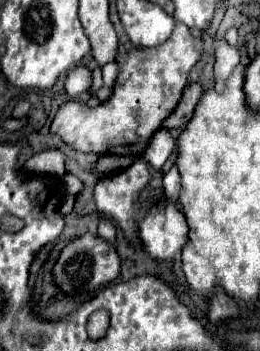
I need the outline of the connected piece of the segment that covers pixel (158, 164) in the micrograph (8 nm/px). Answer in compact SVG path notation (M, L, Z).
M161 129L161 131L157 131L157 133L151 137L151 141L149 141L149 145L147 145L143 157L151 163L153 169L161 171L163 165L165 165L165 161L167 161L169 155L173 153L173 149L175 149L175 139L173 139L173 135L171 135L169 131Z

